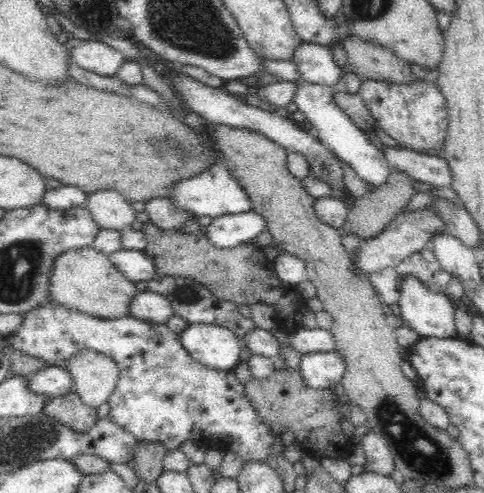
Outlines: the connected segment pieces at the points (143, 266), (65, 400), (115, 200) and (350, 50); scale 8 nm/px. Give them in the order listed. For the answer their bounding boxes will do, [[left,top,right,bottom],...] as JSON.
[[108,249,158,283],[43,391,97,433],[85,189,137,232],[341,36,415,84]]

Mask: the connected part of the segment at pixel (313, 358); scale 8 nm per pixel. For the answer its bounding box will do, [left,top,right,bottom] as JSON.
[299,351,346,389]

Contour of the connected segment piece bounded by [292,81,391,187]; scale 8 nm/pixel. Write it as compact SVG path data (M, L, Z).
M305 81L294 82L297 82L297 92L292 101L297 104L297 110L304 112L308 122L311 122L313 132L317 134L320 142L325 144L340 160L349 164L367 184L380 186L390 174L390 163L384 153L368 139L365 131L358 128L352 119L336 105L333 87Z

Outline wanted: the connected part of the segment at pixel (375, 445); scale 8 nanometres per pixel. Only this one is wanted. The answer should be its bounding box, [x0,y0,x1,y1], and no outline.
[359,431,395,477]

